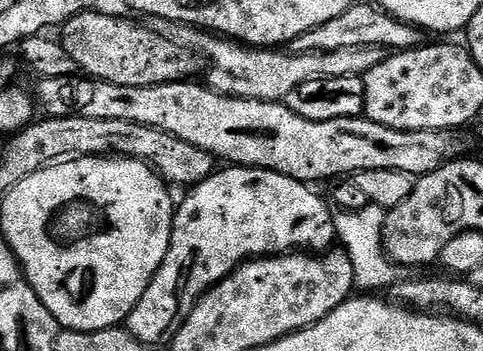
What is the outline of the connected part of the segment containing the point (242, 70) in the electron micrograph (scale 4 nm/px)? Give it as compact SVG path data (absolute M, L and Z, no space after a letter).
M160 21L158 31L184 47L201 44L201 51L212 60L212 70L208 73L208 81L206 80L207 88L225 93L228 97L255 101L283 102L284 97L294 91L294 87L302 87L302 83L315 83L318 79L363 77L390 56L389 50L378 47L342 47L340 51L329 53L293 53L276 47L253 47L236 44L216 35L205 36L193 26L181 25L175 21Z

